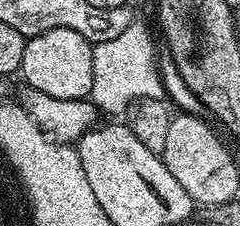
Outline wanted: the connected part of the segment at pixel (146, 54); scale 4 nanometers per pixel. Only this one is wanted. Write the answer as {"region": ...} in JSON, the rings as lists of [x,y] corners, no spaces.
{"region":[[[135,22],[124,30],[124,34],[119,34],[117,38],[112,38],[112,42],[100,42],[93,45],[92,54],[92,90],[89,99],[93,101],[94,107],[99,113],[119,112],[125,113],[133,100],[150,98],[162,100],[167,95],[165,86],[162,84],[161,74],[158,70],[158,58],[156,55],[156,43],[150,37],[150,32],[141,22]]]}

